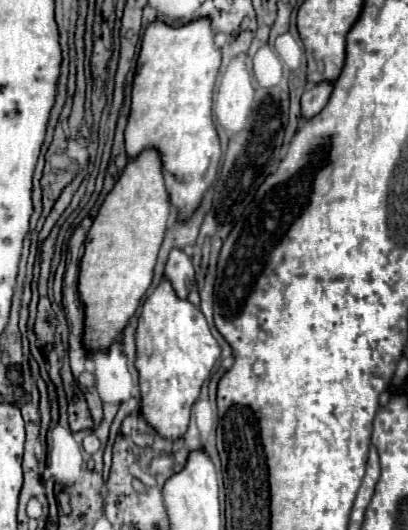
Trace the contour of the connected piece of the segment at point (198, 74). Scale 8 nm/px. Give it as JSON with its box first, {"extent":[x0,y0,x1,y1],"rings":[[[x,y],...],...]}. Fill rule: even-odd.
{"extent":[125,17,221,219],"rings":[[[211,17],[193,19],[181,27],[153,21],[145,29],[133,81],[125,147],[129,157],[135,157],[145,147],[157,147],[161,151],[165,173],[171,173],[175,179],[191,187],[185,193],[183,205],[177,205],[183,219],[197,209],[219,169],[221,143],[211,113],[211,97],[219,65],[221,49],[215,47]]]}

